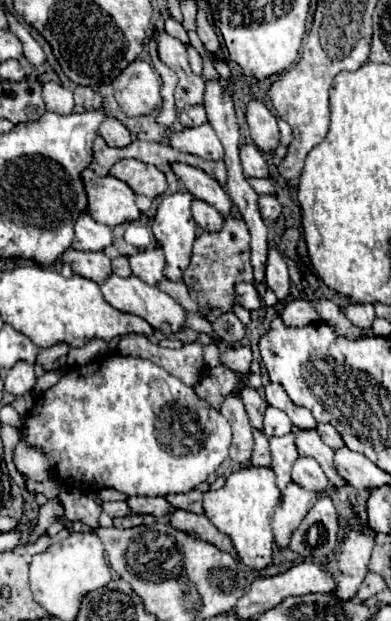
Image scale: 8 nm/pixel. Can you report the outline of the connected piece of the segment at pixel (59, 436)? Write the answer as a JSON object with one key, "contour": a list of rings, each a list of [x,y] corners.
{"contour":[[[119,354],[105,356],[105,358],[101,356],[101,358],[93,360],[91,364],[71,368],[53,388],[43,392],[43,396],[37,400],[37,404],[33,406],[33,410],[25,418],[21,436],[29,446],[41,450],[47,456],[53,472],[57,472],[59,480],[63,484],[69,486],[69,482],[71,482],[79,490],[91,490],[91,492],[97,492],[101,488],[115,488],[115,490],[119,490],[119,492],[123,492],[127,496],[167,496],[167,494],[189,492],[197,484],[207,482],[209,474],[213,474],[221,466],[221,462],[229,456],[229,446],[231,446],[231,426],[229,426],[229,422],[215,408],[211,408],[207,402],[203,402],[195,394],[193,388],[185,386],[179,378],[171,376],[167,370],[159,368],[151,360],[133,358],[133,356],[119,356]]]}

